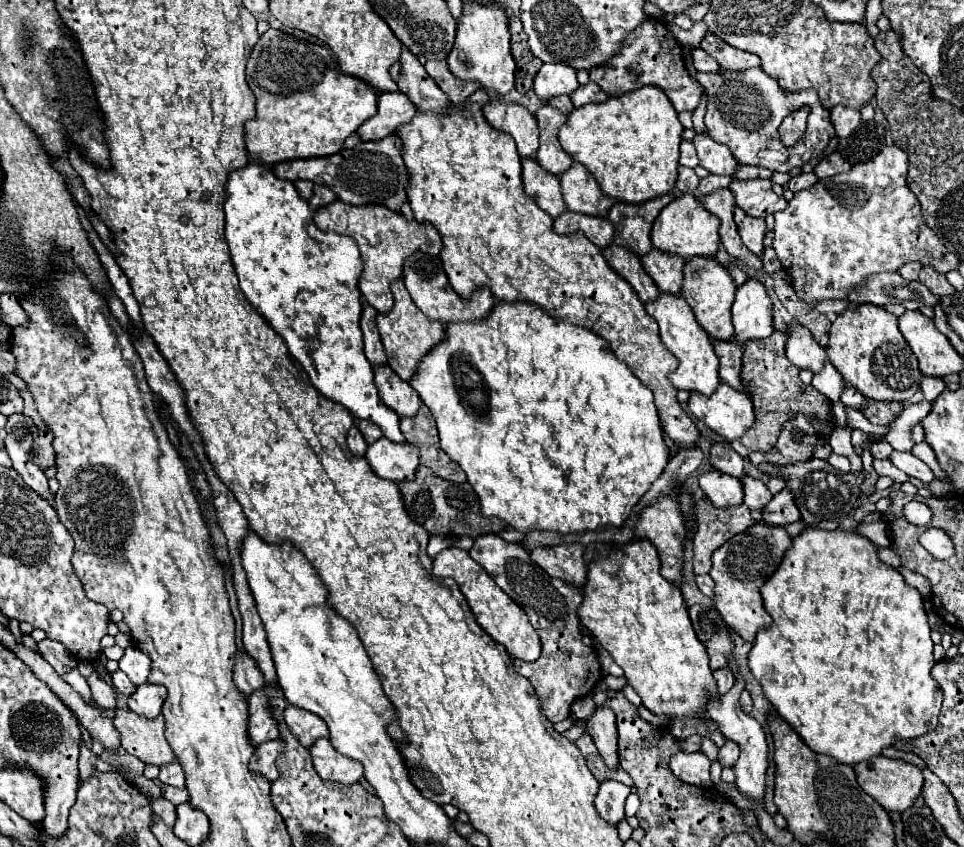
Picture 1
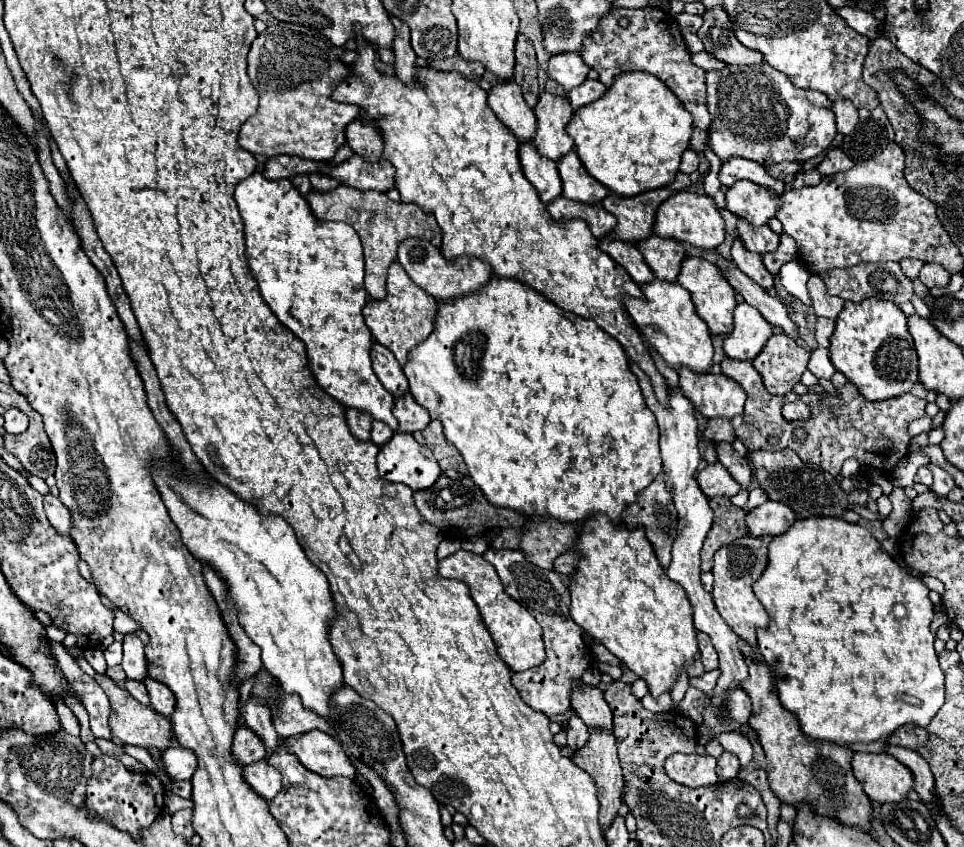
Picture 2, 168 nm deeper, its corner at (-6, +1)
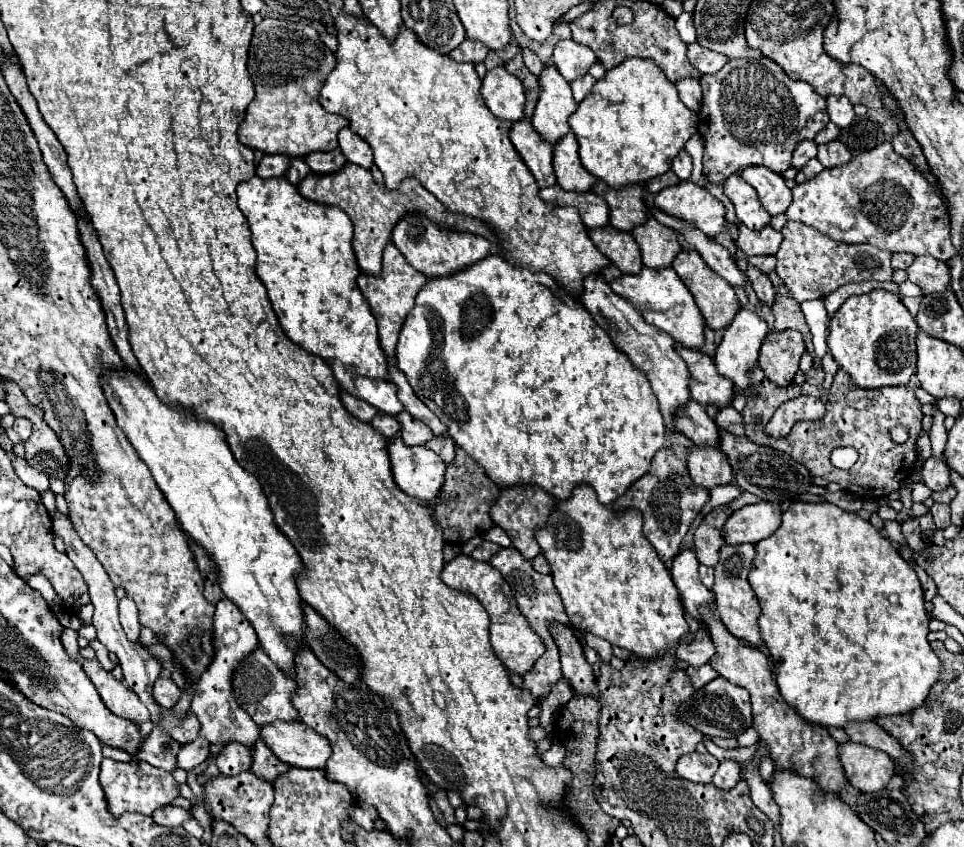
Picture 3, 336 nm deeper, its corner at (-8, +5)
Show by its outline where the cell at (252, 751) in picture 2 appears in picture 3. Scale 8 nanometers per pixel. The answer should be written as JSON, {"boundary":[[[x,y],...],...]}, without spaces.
{"boundary":[[[229,742],[221,750],[221,754],[215,758],[217,768],[225,776],[235,776],[235,774],[239,774],[243,770],[249,770],[251,762],[253,762],[251,750],[245,744],[241,744],[241,742]]]}

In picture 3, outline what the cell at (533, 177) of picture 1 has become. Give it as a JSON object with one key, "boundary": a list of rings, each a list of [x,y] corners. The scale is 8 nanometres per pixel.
{"boundary":[[[521,120],[511,126],[509,138],[513,146],[519,150],[519,156],[535,176],[539,188],[549,188],[555,182],[555,170],[553,170],[553,146],[545,142],[531,126],[529,120]]]}

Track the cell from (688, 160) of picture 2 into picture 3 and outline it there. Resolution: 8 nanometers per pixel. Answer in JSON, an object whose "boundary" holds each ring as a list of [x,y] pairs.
{"boundary":[[[683,150],[671,164],[671,170],[681,178],[681,180],[689,180],[691,176],[691,156]]]}

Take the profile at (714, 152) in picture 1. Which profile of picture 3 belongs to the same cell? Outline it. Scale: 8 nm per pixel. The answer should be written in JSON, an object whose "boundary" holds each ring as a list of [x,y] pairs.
{"boundary":[[[749,166],[749,168],[743,168],[739,172],[739,176],[757,190],[757,196],[759,196],[763,208],[771,216],[783,214],[789,208],[791,190],[787,188],[781,174],[767,170],[765,166]]]}

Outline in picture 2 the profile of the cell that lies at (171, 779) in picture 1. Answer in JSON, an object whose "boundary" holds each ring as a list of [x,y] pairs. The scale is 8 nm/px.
{"boundary":[[[171,748],[163,752],[165,772],[171,780],[191,780],[193,772],[197,770],[197,756],[193,750],[187,748]]]}

